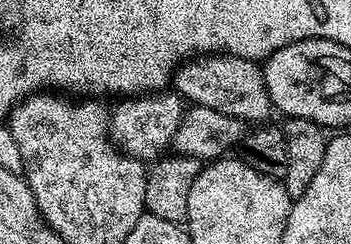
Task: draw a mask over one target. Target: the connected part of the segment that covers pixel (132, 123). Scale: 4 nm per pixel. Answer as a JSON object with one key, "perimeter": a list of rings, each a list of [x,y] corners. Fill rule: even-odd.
{"perimeter":[[[174,91],[143,93],[137,97],[122,99],[110,113],[110,140],[121,152],[143,163],[153,163],[167,152],[182,122],[183,98]]]}

